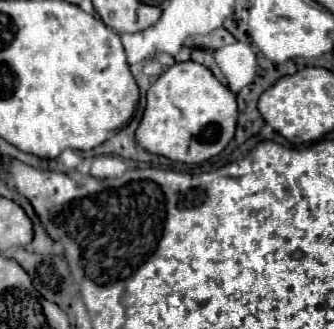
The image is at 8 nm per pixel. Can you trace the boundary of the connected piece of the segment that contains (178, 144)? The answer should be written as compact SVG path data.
M185 61L169 67L147 91L147 105L135 139L149 153L181 163L201 163L227 147L233 139L235 125L235 95L221 85L207 67Z

